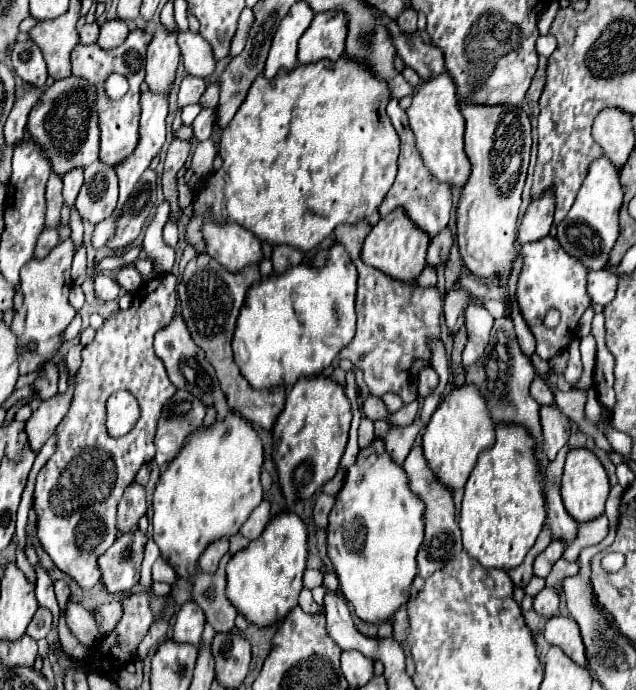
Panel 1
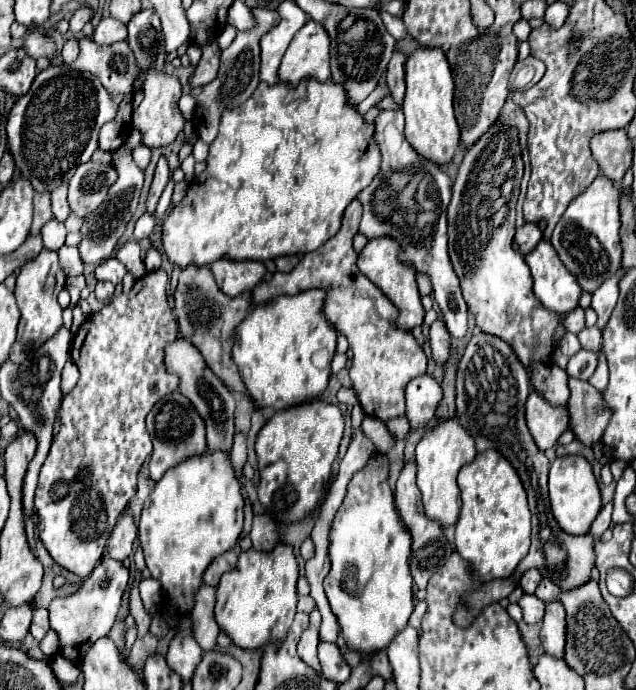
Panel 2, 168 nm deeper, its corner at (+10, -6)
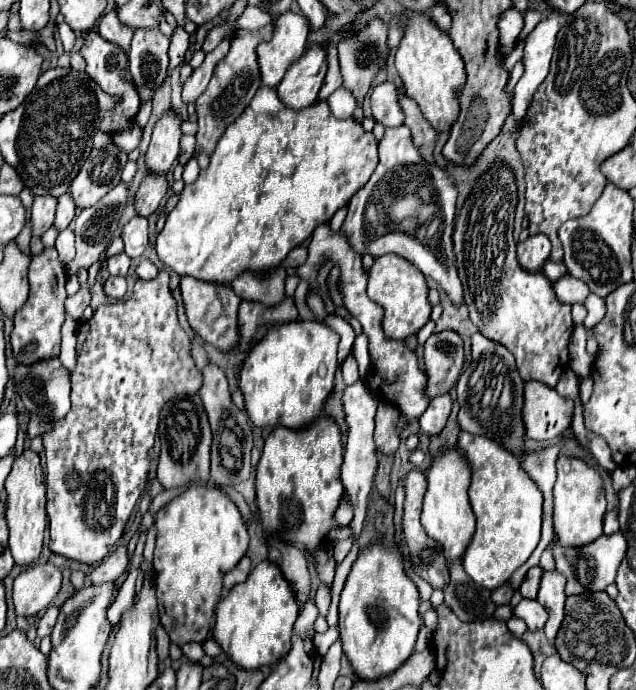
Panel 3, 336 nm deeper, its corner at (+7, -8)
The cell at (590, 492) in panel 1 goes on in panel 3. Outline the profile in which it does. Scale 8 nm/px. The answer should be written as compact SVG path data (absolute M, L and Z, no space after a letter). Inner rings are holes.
M559 456L555 482L555 534L565 548L579 548L591 544L603 534L605 518L605 490L603 480L595 468L579 458Z

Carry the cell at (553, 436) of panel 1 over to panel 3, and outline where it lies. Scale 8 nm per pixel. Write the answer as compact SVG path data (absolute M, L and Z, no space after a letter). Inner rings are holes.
M525 382L523 394L525 434L533 440L555 440L571 426L573 400L557 394L543 382Z

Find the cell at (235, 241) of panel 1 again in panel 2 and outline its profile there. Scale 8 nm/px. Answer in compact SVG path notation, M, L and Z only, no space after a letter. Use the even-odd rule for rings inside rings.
M218 258L208 268L212 270L218 288L230 296L240 294L242 290L252 290L266 272L262 262L256 260L236 262L230 258Z

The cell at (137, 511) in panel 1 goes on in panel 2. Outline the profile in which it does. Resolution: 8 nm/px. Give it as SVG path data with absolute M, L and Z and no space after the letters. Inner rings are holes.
M124 510L118 516L118 524L114 526L114 530L110 534L110 540L108 540L108 546L106 546L104 556L114 558L114 560L128 558L130 552L132 552L132 546L134 546L136 536L138 536L138 526L134 524L132 514L128 510Z

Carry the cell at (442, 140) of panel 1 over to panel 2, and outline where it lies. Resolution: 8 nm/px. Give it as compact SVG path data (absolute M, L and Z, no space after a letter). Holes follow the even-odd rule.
M418 48L406 60L406 96L402 102L402 112L406 120L406 140L416 150L418 156L430 160L436 166L446 166L456 148L460 146L460 128L454 118L452 108L454 80L446 56L440 50Z

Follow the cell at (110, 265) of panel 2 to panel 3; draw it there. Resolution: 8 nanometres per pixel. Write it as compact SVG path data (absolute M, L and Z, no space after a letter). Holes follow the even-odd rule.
M125 252L107 258L107 270L111 276L127 276L129 270L129 256Z

